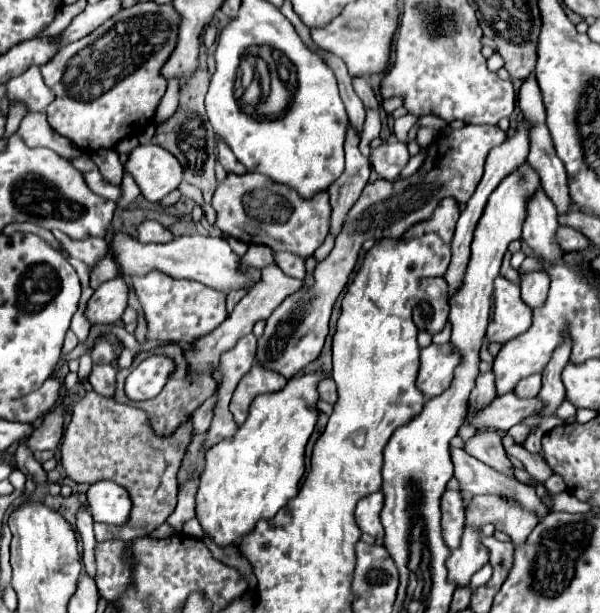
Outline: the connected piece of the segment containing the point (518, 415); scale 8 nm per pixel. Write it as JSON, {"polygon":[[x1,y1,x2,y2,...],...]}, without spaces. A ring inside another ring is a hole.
{"polygon":[[513,392,503,394,495,398,487,410,479,412,477,418,473,418,475,428,495,428,501,432,507,432,511,426,521,424,529,416,541,414,545,404,539,398,519,398]]}

